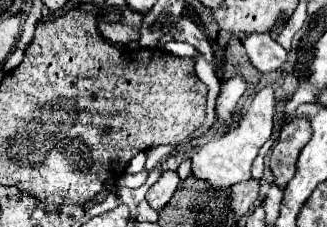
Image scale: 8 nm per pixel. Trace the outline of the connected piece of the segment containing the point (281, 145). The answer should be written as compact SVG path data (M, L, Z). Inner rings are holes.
M294 118L280 130L280 138L272 146L270 154L270 170L274 174L274 184L286 188L288 180L294 176L296 158L308 140L310 140L308 118Z

